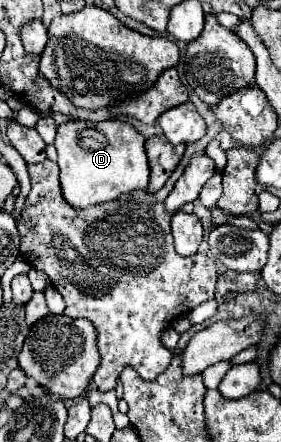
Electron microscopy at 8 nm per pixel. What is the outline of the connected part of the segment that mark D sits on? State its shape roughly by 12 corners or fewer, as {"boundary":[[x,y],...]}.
{"boundary":[[122,120],[58,126],[62,194],[88,208],[148,186]]}

